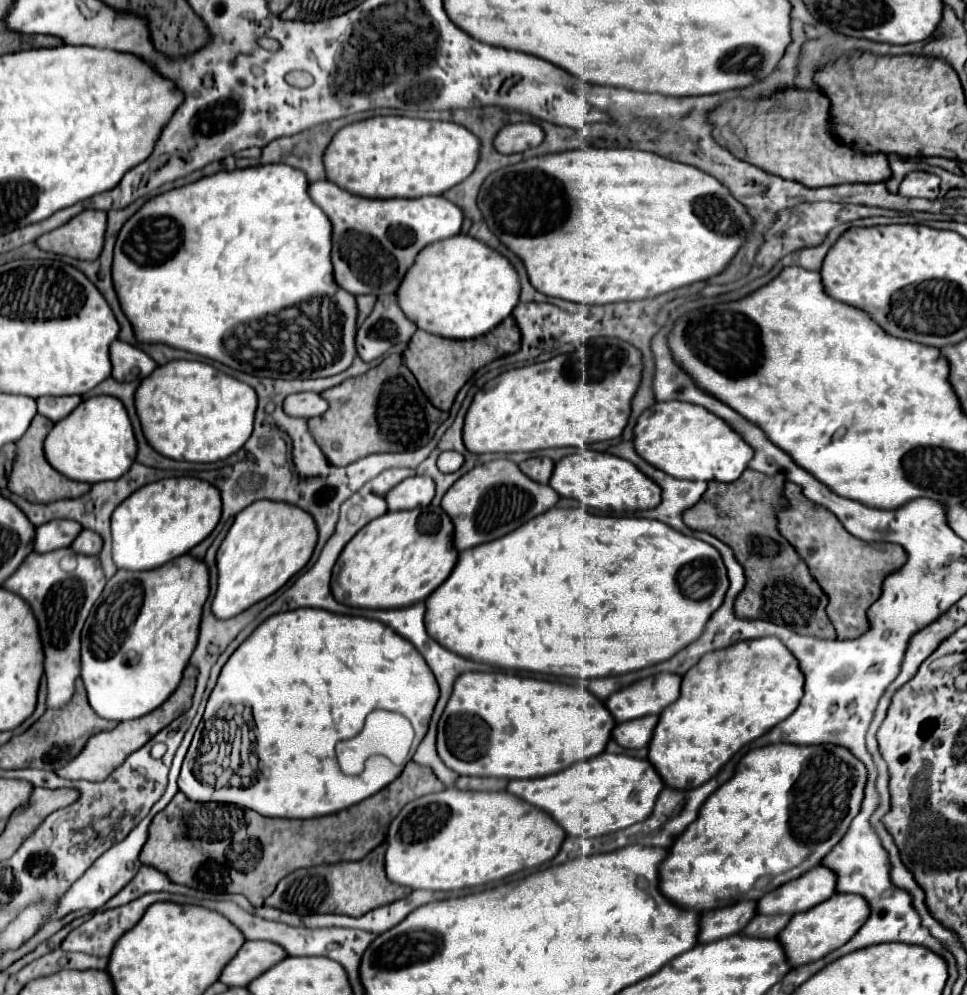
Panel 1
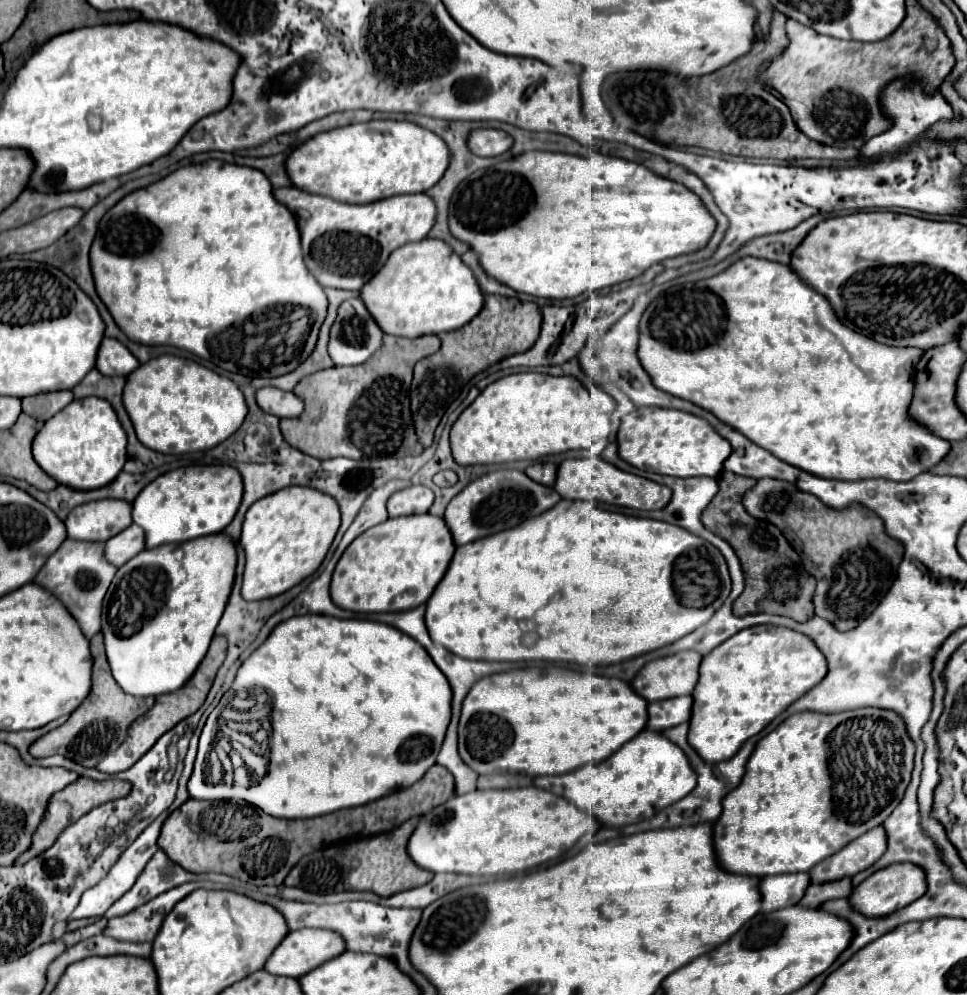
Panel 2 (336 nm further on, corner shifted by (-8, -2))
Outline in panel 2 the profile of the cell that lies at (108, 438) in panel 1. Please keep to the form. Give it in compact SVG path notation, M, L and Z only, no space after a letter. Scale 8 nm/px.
M99 397L75 399L51 417L33 441L33 457L57 483L73 489L99 489L111 483L127 459L127 435L109 401Z

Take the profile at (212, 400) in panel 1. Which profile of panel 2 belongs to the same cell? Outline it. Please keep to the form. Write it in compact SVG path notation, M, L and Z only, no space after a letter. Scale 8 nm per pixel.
M161 355L139 365L123 391L123 405L133 421L137 439L159 453L207 451L229 439L247 417L241 389L227 377L183 357Z

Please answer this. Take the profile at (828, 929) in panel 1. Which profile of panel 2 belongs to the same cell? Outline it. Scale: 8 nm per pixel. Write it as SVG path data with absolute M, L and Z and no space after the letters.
M895 863L895 865L889 865L887 869L873 873L865 881L861 881L857 887L853 887L853 891L849 895L849 905L853 911L857 911L865 917L871 917L871 919L887 917L887 915L895 913L897 909L903 909L909 903L913 903L915 899L919 899L925 893L925 889L927 889L927 883L925 883L925 873L921 867L917 867L913 863Z

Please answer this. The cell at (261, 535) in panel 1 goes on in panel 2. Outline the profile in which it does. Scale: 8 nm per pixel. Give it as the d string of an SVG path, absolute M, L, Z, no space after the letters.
M287 487L255 501L245 515L239 539L247 557L241 587L243 599L277 597L313 575L323 563L339 525L335 499L309 487Z

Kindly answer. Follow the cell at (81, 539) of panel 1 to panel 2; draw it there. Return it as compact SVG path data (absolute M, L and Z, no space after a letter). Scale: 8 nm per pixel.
M129 525L123 533L117 533L109 541L105 541L105 559L111 565L121 567L131 557L135 557L137 553L141 553L145 549L143 545L145 545L145 533L143 533L143 529L139 525Z

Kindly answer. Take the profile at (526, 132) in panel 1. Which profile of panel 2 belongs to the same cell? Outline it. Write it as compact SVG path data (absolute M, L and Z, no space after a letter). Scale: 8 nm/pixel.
M475 129L469 135L469 149L479 157L497 157L509 151L513 137L499 129Z

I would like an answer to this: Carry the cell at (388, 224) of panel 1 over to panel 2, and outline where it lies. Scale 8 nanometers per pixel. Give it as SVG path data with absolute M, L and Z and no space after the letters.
M287 187L275 189L275 199L285 203L299 223L307 269L323 287L349 291L361 291L397 247L425 239L437 215L435 201L425 193L395 195L367 205L349 205L325 195L311 195L297 187Z

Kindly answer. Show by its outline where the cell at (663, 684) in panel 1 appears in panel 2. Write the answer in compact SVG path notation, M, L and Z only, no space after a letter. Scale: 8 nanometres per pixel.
M679 651L675 655L649 661L631 681L631 687L649 703L691 695L699 677L701 659L703 657L697 651Z

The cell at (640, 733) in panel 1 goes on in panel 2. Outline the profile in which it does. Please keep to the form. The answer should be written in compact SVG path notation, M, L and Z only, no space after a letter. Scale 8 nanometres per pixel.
M691 697L665 699L663 703L649 703L649 707L647 707L649 719L647 719L645 729L659 733L659 731L675 727L683 721L689 721L691 705L693 705Z

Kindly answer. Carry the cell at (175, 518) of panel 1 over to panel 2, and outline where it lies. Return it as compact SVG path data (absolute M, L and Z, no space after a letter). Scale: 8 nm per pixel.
M229 465L183 467L159 475L133 501L133 523L145 531L145 549L221 533L235 517L243 495L239 471Z

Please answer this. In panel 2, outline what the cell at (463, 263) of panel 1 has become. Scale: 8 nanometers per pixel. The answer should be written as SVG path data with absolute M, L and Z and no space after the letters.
M423 239L395 249L383 271L361 289L361 299L387 335L413 339L465 327L483 309L485 293L451 245L441 239Z

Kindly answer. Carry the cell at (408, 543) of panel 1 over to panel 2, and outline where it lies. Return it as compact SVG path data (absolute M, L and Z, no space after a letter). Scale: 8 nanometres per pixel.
M431 513L387 519L361 533L341 555L333 581L331 599L337 607L355 613L407 611L427 603L437 583L443 579L455 543L443 517Z

